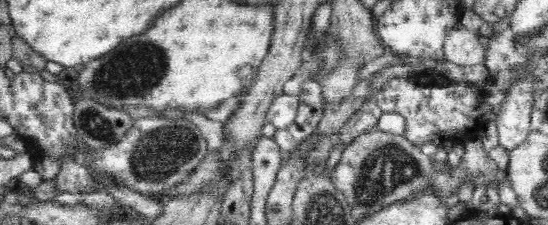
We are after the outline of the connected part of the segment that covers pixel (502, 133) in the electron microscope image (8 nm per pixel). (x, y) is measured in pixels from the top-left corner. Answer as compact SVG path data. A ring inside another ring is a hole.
M523 79L519 86L511 89L496 115L494 125L499 145L508 153L518 148L531 132L532 84L532 79Z

